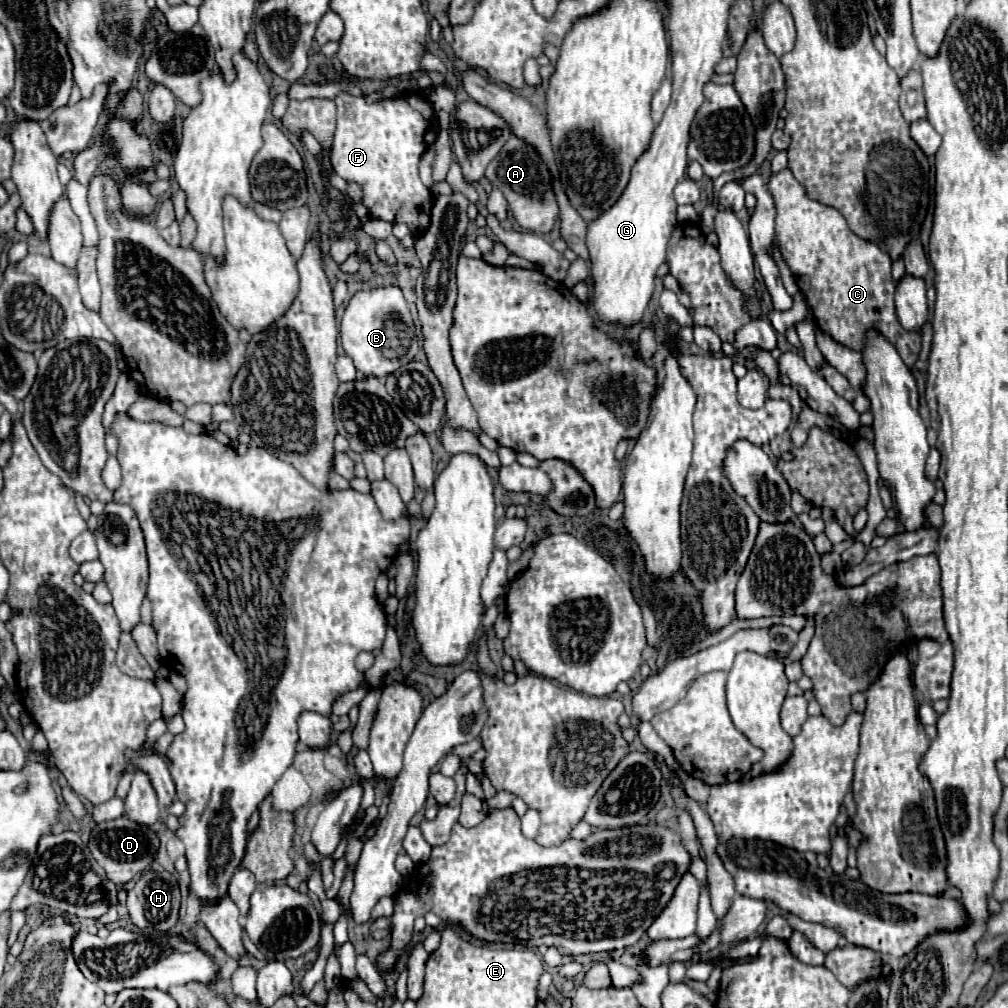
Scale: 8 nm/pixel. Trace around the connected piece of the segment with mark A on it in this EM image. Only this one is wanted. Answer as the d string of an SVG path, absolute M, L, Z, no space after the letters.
M512 134L500 150L500 154L488 164L486 178L494 188L498 188L506 196L510 210L522 228L528 228L538 234L552 230L554 220L558 216L558 204L550 186L548 166L544 164L534 146L526 144L522 138Z

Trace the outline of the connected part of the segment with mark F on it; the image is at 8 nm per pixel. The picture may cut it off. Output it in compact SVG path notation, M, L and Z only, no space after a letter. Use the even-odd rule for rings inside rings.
M346 92L336 96L338 128L330 154L330 164L346 182L364 186L362 204L370 208L372 218L392 224L404 222L414 234L430 224L432 194L418 176L418 162L436 138L436 116L430 102L418 94L392 98L384 102L366 102ZM422 210L422 224L418 220Z

